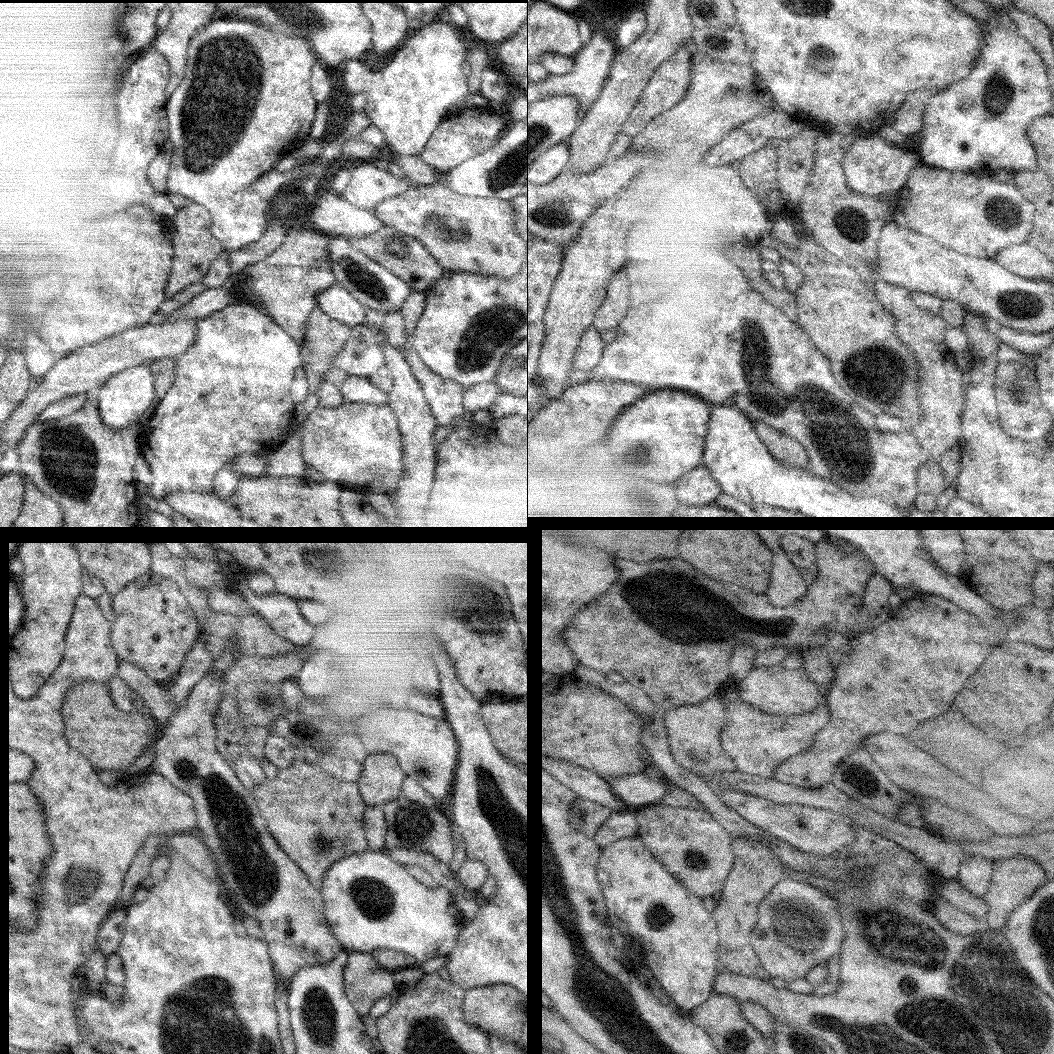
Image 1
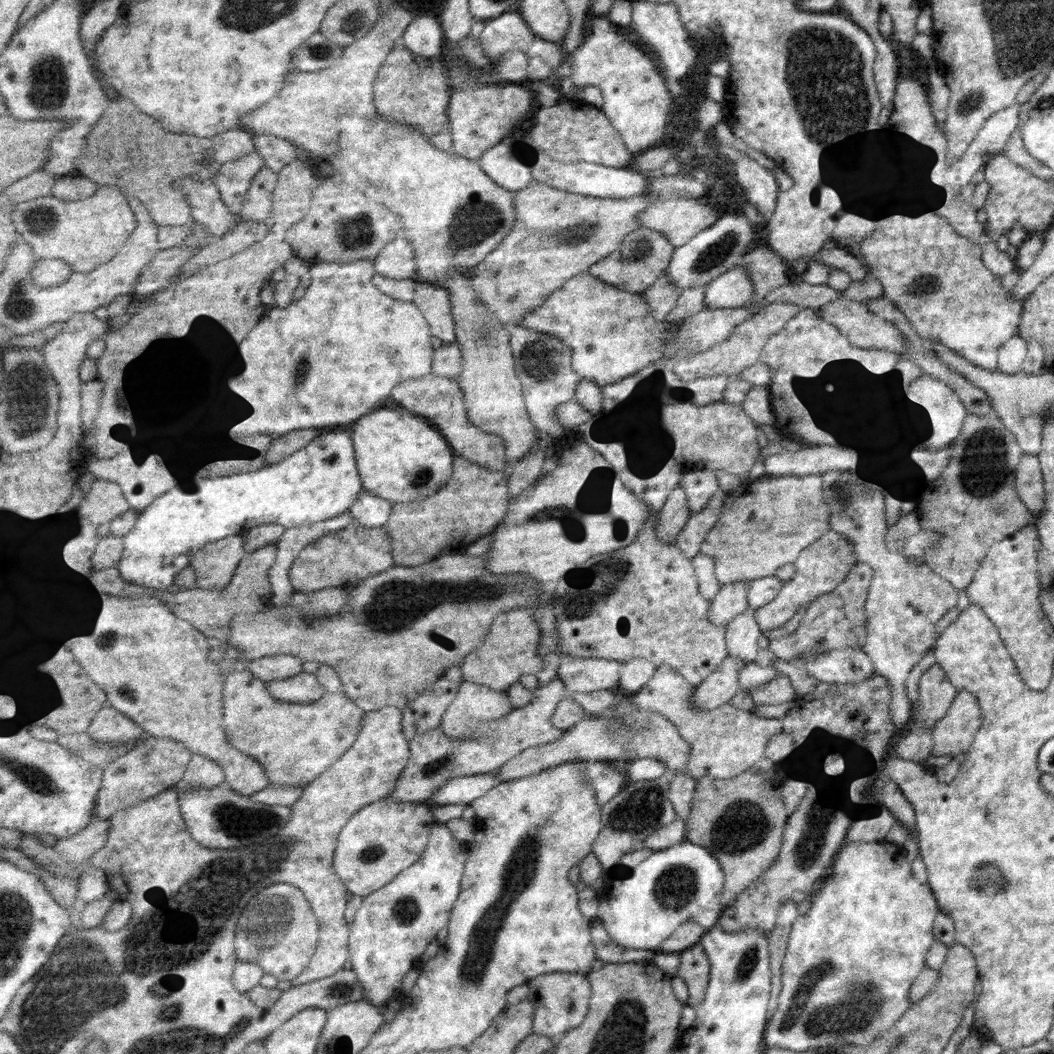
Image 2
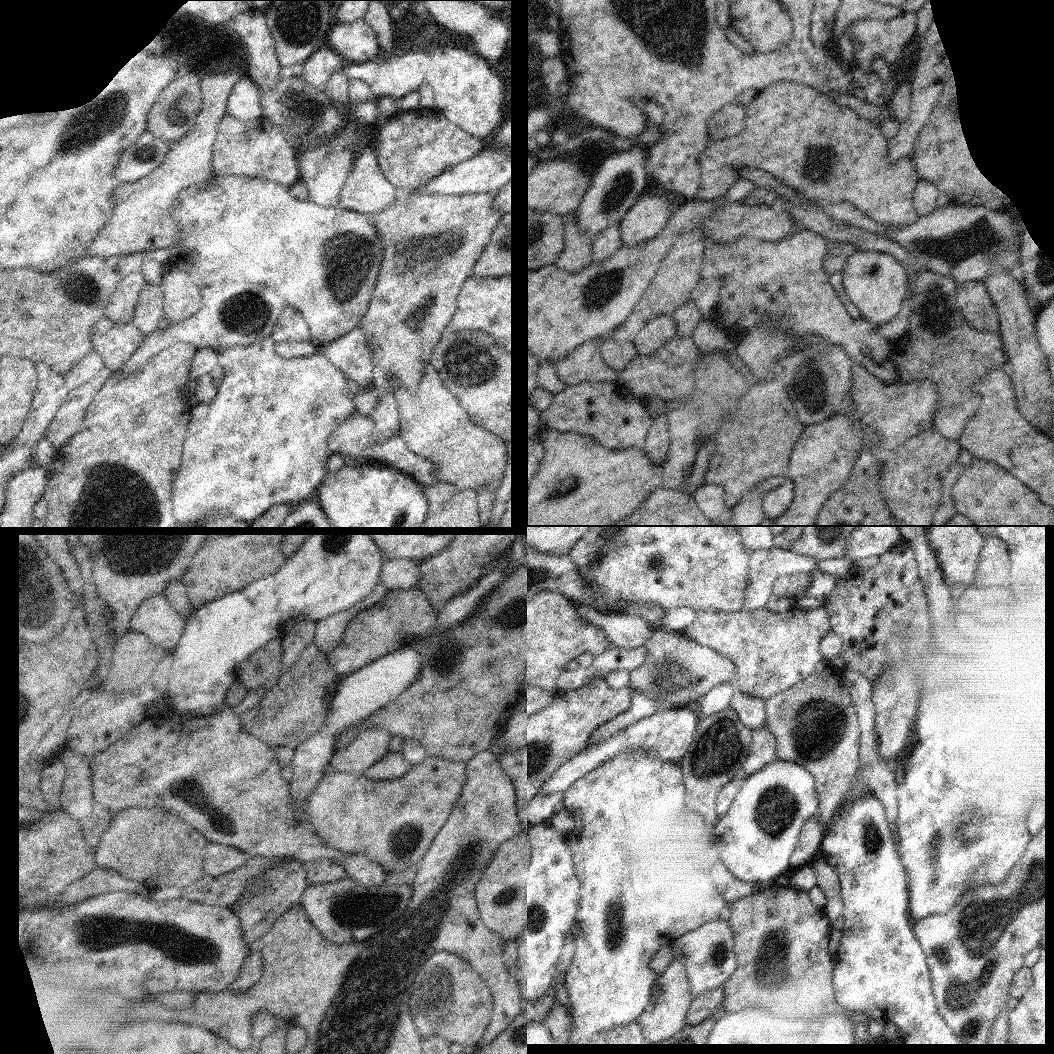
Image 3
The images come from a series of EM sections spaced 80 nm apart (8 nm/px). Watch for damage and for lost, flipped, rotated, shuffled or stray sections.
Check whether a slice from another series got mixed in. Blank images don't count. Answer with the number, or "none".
none

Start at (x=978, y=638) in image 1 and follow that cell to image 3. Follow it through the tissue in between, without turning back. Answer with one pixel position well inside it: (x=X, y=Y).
(x=227, y=784)

